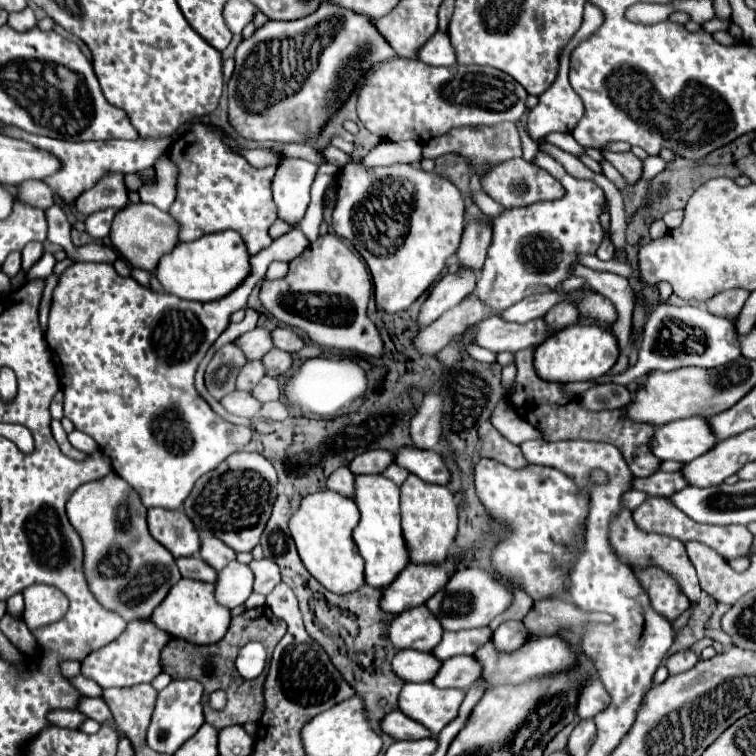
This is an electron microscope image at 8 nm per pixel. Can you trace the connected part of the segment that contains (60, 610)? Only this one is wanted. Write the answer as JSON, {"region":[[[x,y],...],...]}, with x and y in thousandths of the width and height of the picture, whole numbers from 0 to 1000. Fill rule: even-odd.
{"region":[[[44,772],[29,783],[32,790],[30,817],[38,833],[70,825],[89,810],[89,791],[78,778]]]}

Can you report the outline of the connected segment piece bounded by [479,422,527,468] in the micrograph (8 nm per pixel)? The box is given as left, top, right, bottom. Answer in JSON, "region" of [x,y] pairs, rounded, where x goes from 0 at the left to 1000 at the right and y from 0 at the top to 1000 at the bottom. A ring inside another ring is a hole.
{"region":[[[647,558],[636,561],[634,577],[639,579],[636,603],[660,608],[663,614],[673,614],[676,619],[692,619],[692,616],[697,616],[697,608],[692,606],[687,590],[676,587],[671,579],[665,579]]]}

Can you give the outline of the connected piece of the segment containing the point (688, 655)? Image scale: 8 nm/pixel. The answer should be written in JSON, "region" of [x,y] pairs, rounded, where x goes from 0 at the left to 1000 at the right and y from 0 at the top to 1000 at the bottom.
{"region":[[[901,860],[901,862],[893,862],[882,870],[880,881],[885,884],[885,892],[901,892],[911,884],[919,881],[919,876],[925,873],[925,868],[917,862],[917,860]]]}

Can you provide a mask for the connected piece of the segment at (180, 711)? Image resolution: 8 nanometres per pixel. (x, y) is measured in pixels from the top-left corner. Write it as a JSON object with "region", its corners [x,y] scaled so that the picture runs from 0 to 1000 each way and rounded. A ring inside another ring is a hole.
{"region":[[[229,899],[221,910],[210,915],[208,934],[194,966],[194,984],[205,995],[231,997],[231,992],[239,989],[266,963],[266,958],[271,955],[266,921],[269,921],[269,907],[261,899]]]}

